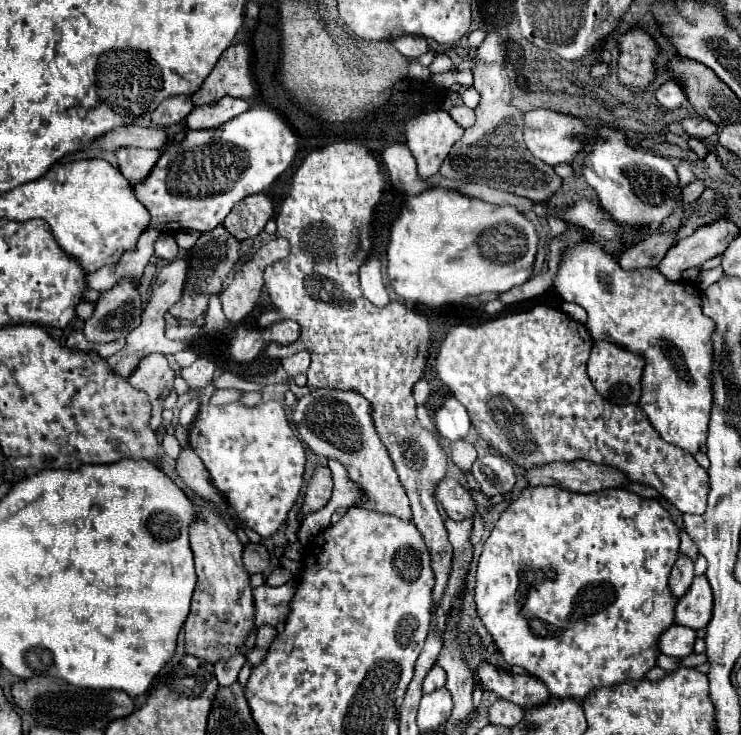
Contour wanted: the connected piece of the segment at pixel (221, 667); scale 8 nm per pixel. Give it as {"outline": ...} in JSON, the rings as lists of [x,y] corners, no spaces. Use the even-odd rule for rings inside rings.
{"outline":[[[233,654],[229,660],[219,660],[215,664],[215,674],[217,674],[219,684],[223,684],[223,686],[233,684],[237,680],[237,674],[239,674],[243,664],[245,664],[245,656],[243,654]]]}

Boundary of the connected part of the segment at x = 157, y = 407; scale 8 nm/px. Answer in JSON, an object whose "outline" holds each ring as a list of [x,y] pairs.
{"outline":[[[147,354],[145,358],[141,358],[137,368],[129,376],[131,386],[143,390],[153,404],[153,414],[151,414],[153,430],[161,426],[161,412],[165,408],[175,408],[177,394],[173,390],[173,380],[175,380],[175,370],[169,366],[163,354]]]}

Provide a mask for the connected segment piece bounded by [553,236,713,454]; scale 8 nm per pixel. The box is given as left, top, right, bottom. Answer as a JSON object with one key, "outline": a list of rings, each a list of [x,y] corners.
{"outline":[[[583,236],[575,246],[571,248],[565,248],[563,254],[561,254],[561,262],[559,262],[559,268],[553,276],[553,286],[555,290],[561,294],[563,300],[567,302],[575,302],[579,306],[583,306],[587,310],[587,330],[591,332],[593,340],[609,340],[617,346],[623,346],[625,350],[631,350],[631,352],[637,352],[641,354],[645,360],[647,360],[647,366],[643,370],[643,392],[641,392],[641,400],[639,400],[639,406],[647,412],[653,428],[661,434],[663,440],[687,450],[689,454],[697,454],[699,452],[699,446],[705,444],[705,438],[707,438],[707,422],[709,422],[709,412],[711,412],[711,406],[713,406],[713,392],[711,392],[711,370],[713,370],[713,348],[711,348],[711,334],[713,334],[713,320],[711,318],[705,318],[705,314],[701,312],[701,294],[695,286],[687,284],[687,282],[665,282],[665,278],[661,278],[661,274],[657,274],[655,268],[645,268],[645,270],[623,270],[619,266],[619,262],[607,254],[599,242],[591,236]]]}

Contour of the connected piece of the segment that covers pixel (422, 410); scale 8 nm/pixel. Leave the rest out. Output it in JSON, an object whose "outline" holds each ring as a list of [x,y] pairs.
{"outline":[[[422,405],[417,407],[417,418],[424,428],[433,433],[437,432],[436,427],[434,423],[432,423],[429,412],[425,406]]]}

